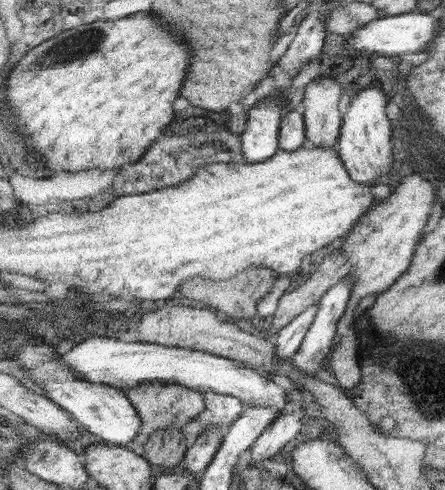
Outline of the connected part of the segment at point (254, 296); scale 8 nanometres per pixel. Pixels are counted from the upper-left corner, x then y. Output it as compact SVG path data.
M255 265L221 281L213 281L201 276L191 278L179 285L179 291L191 300L197 300L205 307L217 310L221 315L225 314L228 319L244 318L258 323L257 304L261 302L263 296L269 294L269 290L275 286L275 280L279 276L280 274L271 268Z

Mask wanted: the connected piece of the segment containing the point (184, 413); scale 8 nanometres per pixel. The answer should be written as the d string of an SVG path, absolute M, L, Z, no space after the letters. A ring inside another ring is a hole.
M147 381L139 387L128 388L126 394L141 415L144 426L141 428L141 433L149 436L143 446L143 457L149 459L159 472L173 471L174 467L185 459L190 449L187 446L187 437L183 433L183 426L191 424L195 416L208 409L205 393L183 385L165 383L165 381Z

